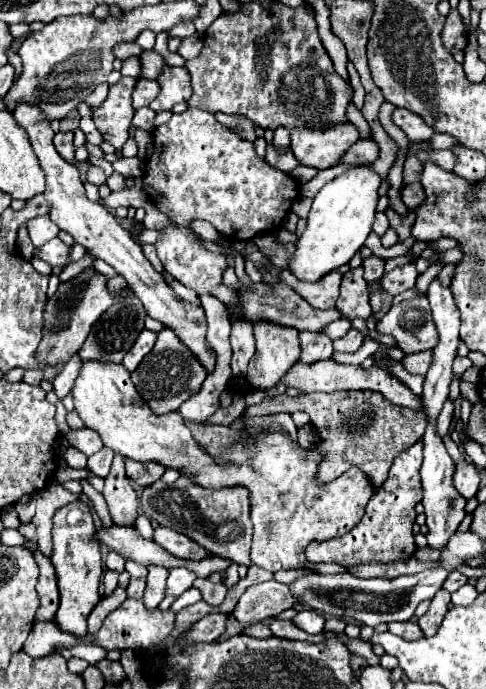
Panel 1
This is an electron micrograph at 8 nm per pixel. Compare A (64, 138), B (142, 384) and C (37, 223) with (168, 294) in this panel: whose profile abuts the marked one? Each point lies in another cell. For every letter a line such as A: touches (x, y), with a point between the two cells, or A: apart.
A: touches (57, 151)
B: touches (188, 348)
C: touches (53, 222)

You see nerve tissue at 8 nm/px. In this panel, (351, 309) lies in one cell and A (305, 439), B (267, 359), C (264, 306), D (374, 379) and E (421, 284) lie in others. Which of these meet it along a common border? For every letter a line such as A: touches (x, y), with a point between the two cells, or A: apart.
A: apart
B: apart
C: touches (341, 312)
D: apart
E: apart

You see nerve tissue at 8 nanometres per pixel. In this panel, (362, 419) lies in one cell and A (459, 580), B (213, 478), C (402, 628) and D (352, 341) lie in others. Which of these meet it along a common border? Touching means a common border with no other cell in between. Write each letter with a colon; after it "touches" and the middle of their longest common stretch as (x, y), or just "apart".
A: apart
B: touches (317, 468)
C: apart
D: apart

